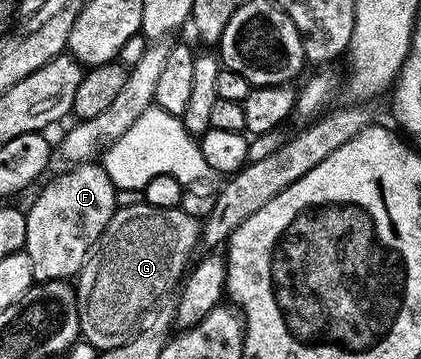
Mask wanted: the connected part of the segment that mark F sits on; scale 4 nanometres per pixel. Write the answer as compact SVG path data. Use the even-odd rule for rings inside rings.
M81 162L48 183L26 210L26 240L23 253L30 256L30 268L37 283L59 282L79 275L88 251L102 236L118 209L118 189L103 165Z

